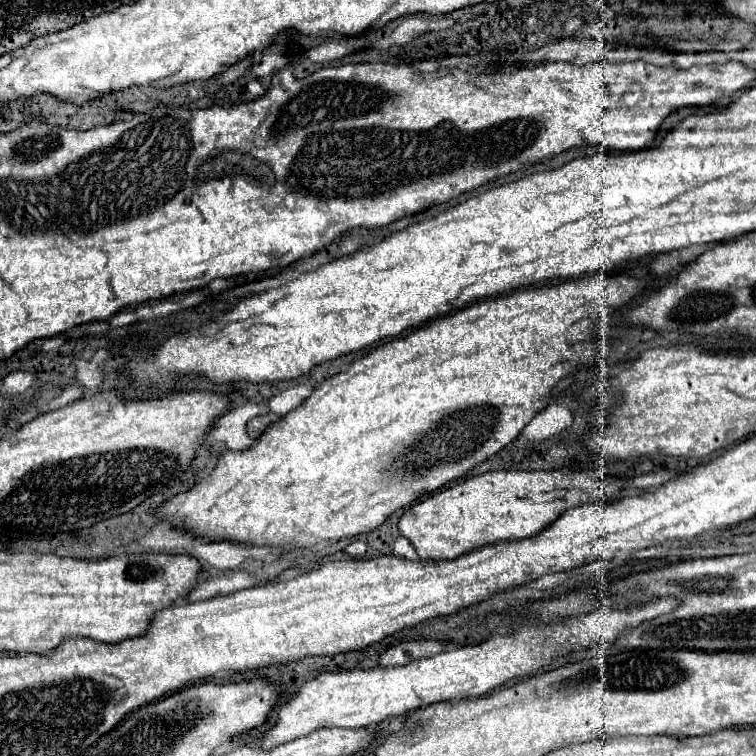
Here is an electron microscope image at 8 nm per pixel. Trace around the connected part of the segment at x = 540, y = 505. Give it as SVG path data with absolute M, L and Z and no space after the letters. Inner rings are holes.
M488 471L414 503L400 517L398 529L414 545L420 559L456 559L458 555L464 555L466 551L478 549L488 543L532 537L574 505L582 505L586 501L606 503L618 495L620 479L602 477L596 471Z

